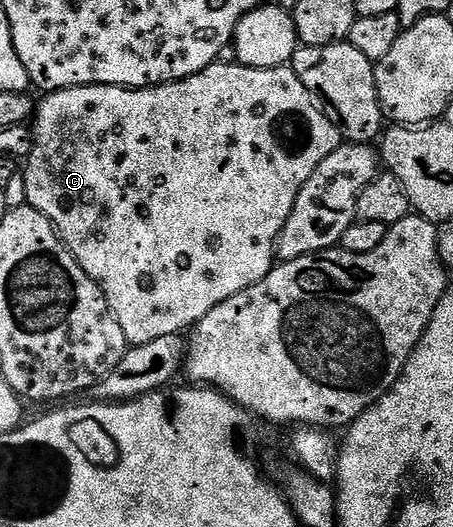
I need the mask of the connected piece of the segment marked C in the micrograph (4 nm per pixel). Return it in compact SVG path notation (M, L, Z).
M219 61L213 63L204 69L200 69L200 73L196 73L192 77L184 77L175 83L161 83L159 87L65 87L63 91L52 91L43 94L41 96L42 103L40 99L32 116L34 144L24 160L27 189L26 202L29 206L35 207L40 213L44 213L44 217L50 219L50 222L54 224L54 228L58 230L58 235L62 238L63 243L74 255L74 260L80 265L80 269L84 269L84 273L88 273L88 277L92 277L92 281L102 290L110 306L110 312L116 317L116 321L120 321L120 329L124 329L124 337L130 347L148 345L148 341L157 341L160 337L182 335L189 332L205 315L212 313L212 309L216 309L216 305L228 301L228 297L236 297L236 293L240 293L260 282L276 266L278 238L296 205L296 197L300 193L300 189L308 181L308 177L312 177L312 173L316 173L316 165L320 165L320 161L324 161L324 157L328 157L344 142L337 125L322 112L317 99L306 88L304 81L300 81L300 77L294 72L293 66L256 69L255 67L244 67L237 61L229 62Z

